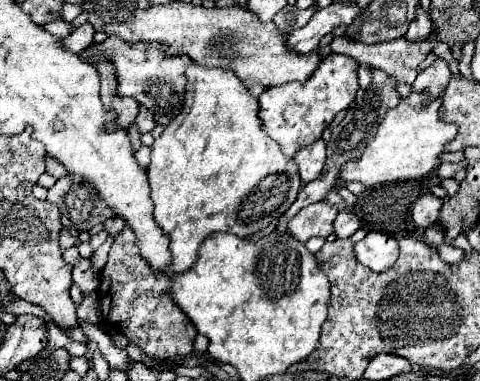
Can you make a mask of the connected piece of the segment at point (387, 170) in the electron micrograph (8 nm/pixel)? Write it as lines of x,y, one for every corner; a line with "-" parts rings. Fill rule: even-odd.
411,93
405,97
397,107
389,109
373,141
363,149
363,153
347,161
339,169
341,181
359,181
367,187
381,185
389,181
405,181
405,179
419,179
427,175
431,169
439,167
439,155
445,151
445,143
451,141
457,133
455,125
445,123
439,119
439,101
425,105
427,93

